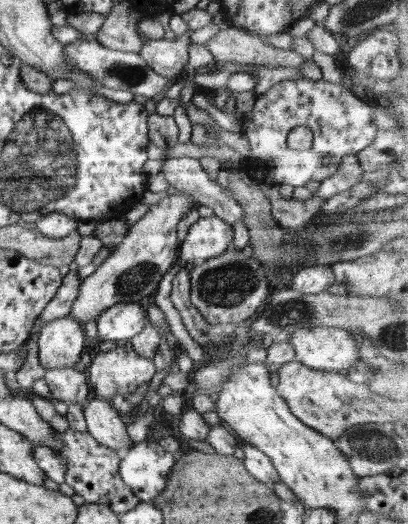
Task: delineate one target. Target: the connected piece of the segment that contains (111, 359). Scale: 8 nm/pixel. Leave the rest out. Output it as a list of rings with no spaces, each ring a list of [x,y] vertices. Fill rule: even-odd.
[[[125,346],[98,353],[91,360],[89,372],[93,396],[112,404],[116,394],[129,397],[138,386],[150,384],[156,366],[153,359],[142,357]]]

